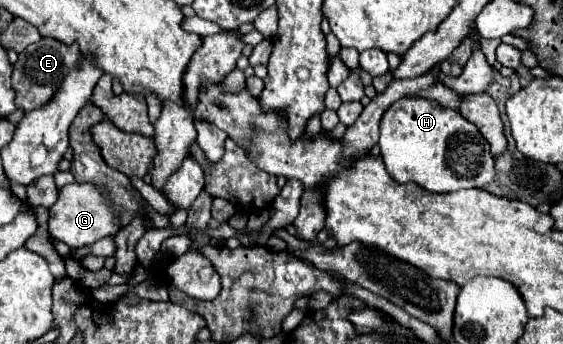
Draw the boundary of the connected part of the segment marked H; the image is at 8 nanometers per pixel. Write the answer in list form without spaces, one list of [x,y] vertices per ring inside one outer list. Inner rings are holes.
[[[404,98],[386,110],[380,126],[380,156],[396,182],[414,182],[438,194],[460,188],[484,188],[496,178],[494,156],[480,130],[460,112],[428,98]]]

